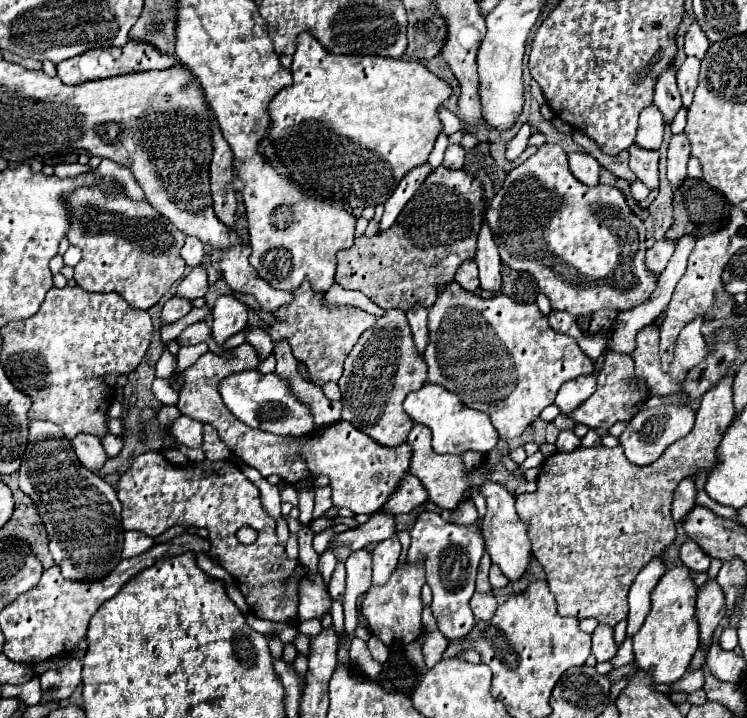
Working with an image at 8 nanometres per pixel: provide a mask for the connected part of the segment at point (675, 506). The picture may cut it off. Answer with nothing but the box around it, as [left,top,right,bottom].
[672,478,696,522]

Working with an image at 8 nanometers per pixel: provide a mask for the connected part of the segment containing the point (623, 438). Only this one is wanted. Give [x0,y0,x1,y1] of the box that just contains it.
[620,406,694,466]

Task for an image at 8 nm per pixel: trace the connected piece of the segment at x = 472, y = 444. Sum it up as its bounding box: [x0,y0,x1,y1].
[404,384,498,454]

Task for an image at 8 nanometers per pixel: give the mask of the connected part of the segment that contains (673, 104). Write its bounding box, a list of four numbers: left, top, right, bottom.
[654,68,682,124]

